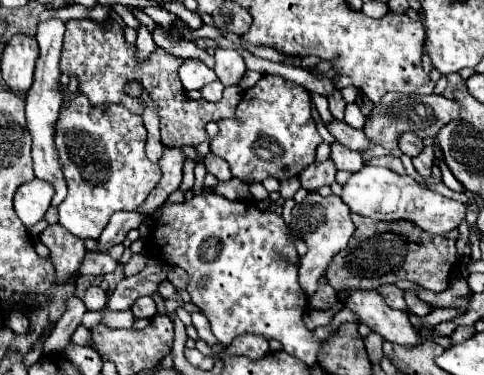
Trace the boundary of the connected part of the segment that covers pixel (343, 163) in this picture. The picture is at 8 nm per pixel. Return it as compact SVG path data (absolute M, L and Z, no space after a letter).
M338 141L332 143L332 151L330 151L330 159L334 161L336 169L346 169L350 173L356 173L364 167L362 155L358 151L350 151L348 147L340 145Z

